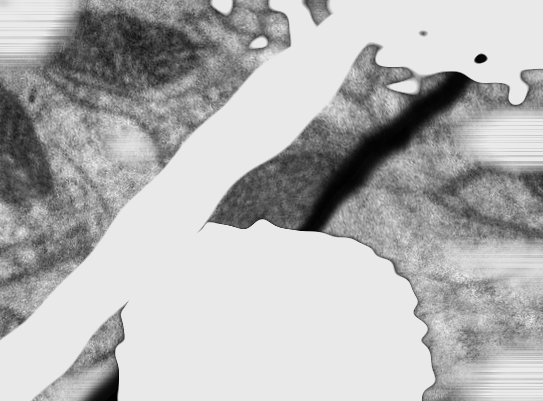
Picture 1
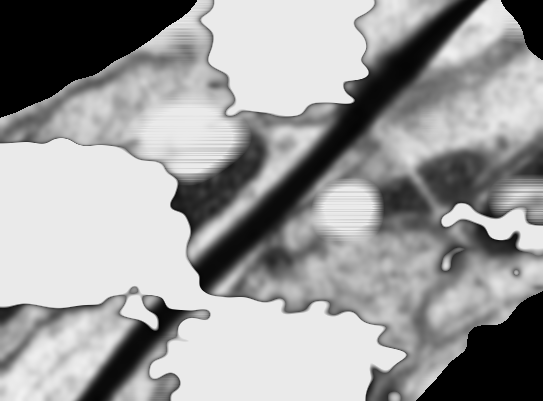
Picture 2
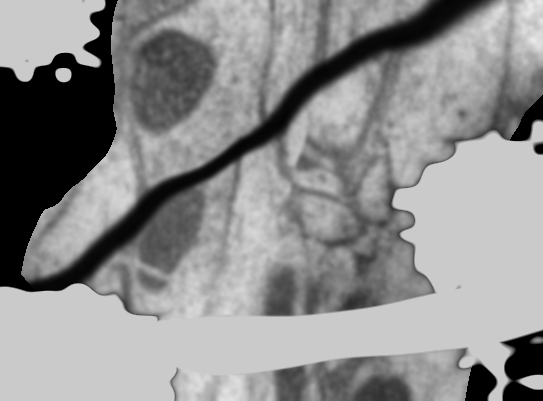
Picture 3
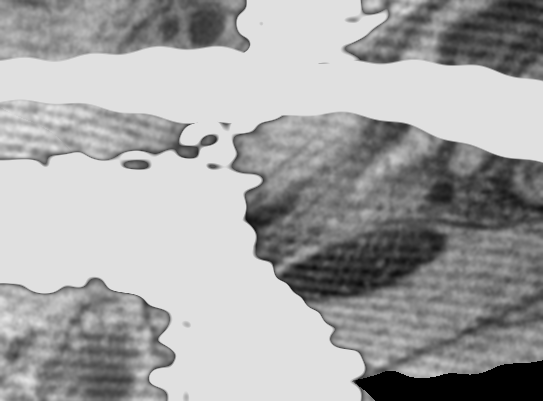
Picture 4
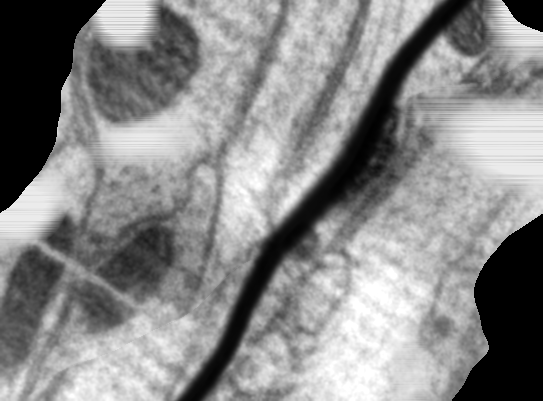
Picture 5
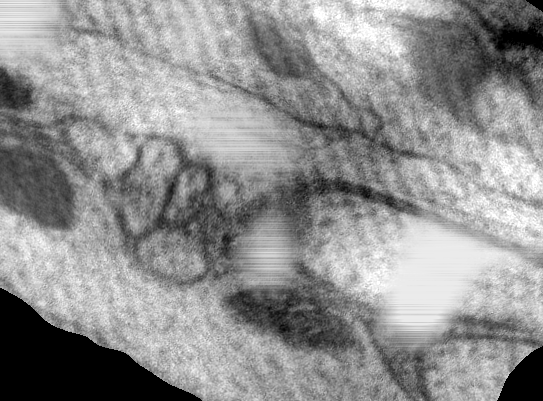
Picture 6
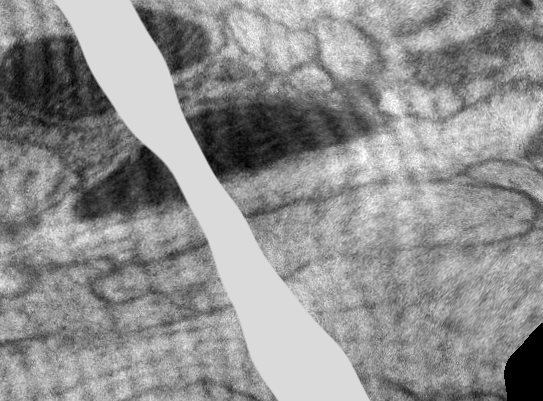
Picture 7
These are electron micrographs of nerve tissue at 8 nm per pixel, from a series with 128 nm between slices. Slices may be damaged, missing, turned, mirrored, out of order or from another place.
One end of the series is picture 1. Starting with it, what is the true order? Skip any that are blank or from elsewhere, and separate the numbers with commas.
1, 7, 4, 6, 3, 5, 2

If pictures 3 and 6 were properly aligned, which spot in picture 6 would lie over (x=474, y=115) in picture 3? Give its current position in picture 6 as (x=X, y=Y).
(x=195, y=360)

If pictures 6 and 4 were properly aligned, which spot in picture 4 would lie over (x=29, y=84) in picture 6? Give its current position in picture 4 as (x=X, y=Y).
(x=23, y=329)

